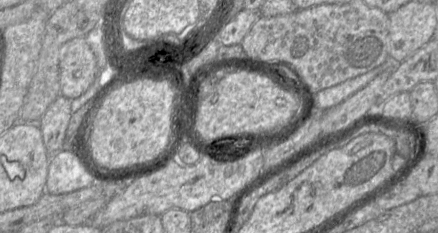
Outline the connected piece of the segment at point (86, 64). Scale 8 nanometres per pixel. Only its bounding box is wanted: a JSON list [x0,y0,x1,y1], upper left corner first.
[61,37,97,100]

